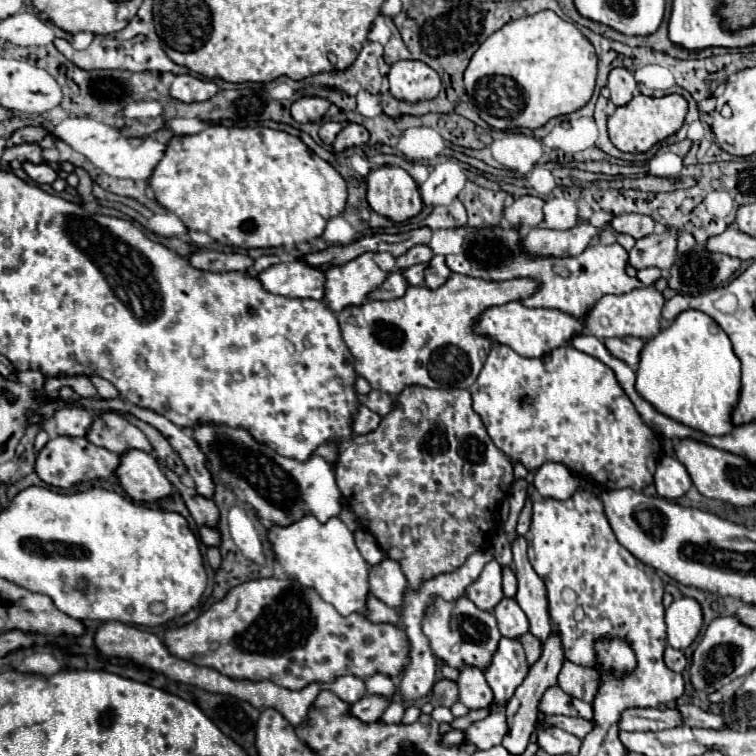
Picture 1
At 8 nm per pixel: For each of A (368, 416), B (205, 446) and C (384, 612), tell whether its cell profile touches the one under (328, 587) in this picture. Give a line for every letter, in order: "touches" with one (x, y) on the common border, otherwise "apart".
A: apart
B: touches (303, 516)
C: touches (366, 603)

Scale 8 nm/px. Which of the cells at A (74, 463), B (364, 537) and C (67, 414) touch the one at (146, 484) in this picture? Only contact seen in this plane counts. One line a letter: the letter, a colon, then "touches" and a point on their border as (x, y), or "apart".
A: touches (116, 466)
B: apart
C: apart

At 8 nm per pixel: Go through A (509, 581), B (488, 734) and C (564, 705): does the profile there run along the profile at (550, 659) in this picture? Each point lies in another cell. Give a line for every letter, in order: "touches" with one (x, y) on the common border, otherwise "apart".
A: apart
B: touches (507, 727)
C: touches (541, 695)

